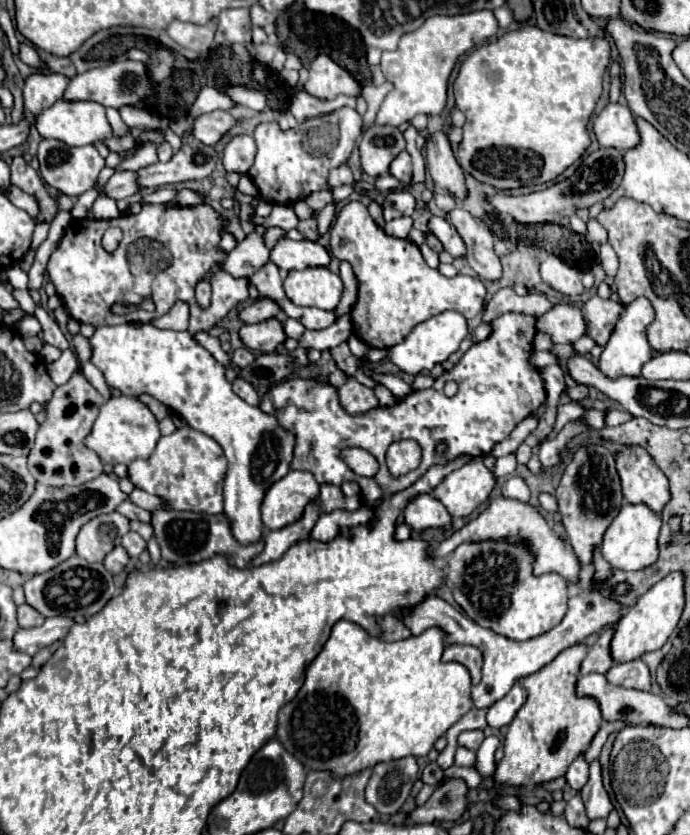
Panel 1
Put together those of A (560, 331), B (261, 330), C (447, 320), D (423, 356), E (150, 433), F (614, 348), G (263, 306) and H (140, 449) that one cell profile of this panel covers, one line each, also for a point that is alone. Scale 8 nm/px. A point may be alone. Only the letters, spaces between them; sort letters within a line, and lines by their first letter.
A
B
C D
E H
F
G

